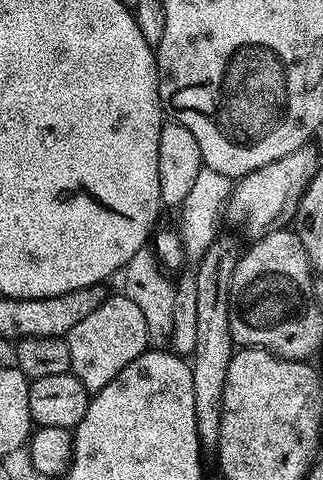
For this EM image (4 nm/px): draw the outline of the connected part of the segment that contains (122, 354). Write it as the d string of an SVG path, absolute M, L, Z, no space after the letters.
M124 294L106 295L103 306L76 324L67 339L71 350L71 371L91 394L103 390L123 366L135 362L135 358L142 356L151 344L142 311Z

